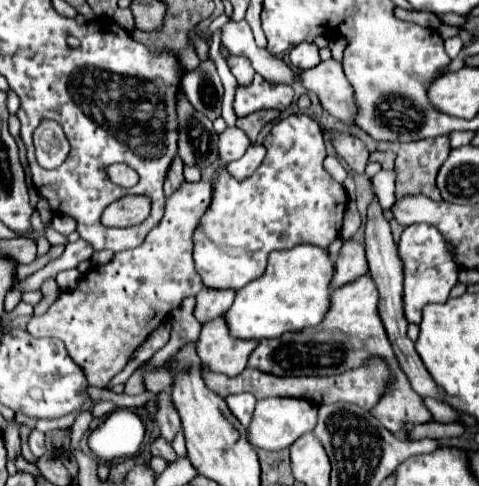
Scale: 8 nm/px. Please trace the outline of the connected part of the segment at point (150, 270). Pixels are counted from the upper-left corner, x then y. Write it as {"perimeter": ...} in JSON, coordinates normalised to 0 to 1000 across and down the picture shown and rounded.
{"perimeter":[[[382,374],[370,395],[349,407],[340,453],[307,481],[303,498],[278,514],[257,514],[236,527],[228,543],[190,553],[175,564],[157,597],[132,601],[94,646],[69,650],[56,667],[56,683],[86,695],[123,695],[136,704],[144,733],[177,761],[177,774],[190,794],[223,794],[240,770],[257,761],[265,741],[278,733],[282,716],[370,634],[382,613],[407,609],[420,593],[420,568],[407,556],[403,539],[403,473],[436,428],[441,416],[441,379],[436,374]]]}

